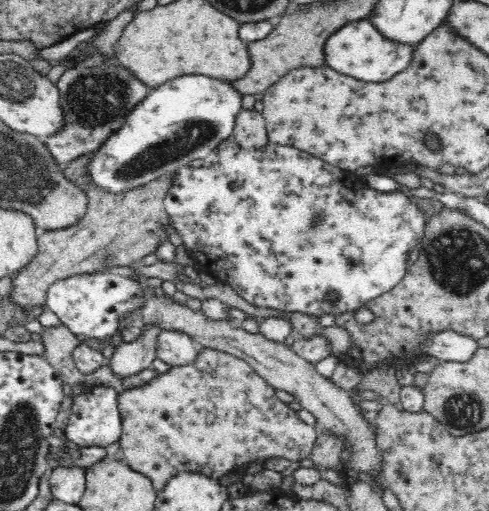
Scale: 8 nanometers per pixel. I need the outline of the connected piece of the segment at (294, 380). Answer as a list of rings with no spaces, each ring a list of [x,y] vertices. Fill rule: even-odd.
[[[144,284],[145,304],[133,314],[126,316],[119,325],[119,329],[135,324],[159,323],[160,327],[168,331],[183,331],[187,333],[200,347],[228,353],[244,360],[247,365],[260,377],[264,378],[276,390],[290,393],[301,409],[306,409],[315,418],[314,427],[317,433],[330,434],[342,438],[344,442],[344,458],[341,469],[347,473],[357,475],[362,472],[369,475],[376,483],[388,488],[383,479],[384,456],[377,448],[377,428],[371,426],[364,417],[365,408],[360,408],[353,401],[350,391],[342,389],[333,383],[331,378],[322,377],[316,372],[315,365],[296,355],[285,343],[275,342],[265,338],[262,334],[252,334],[240,328],[240,324],[220,320],[208,320],[202,311],[192,311],[188,306],[170,302],[168,298],[155,298],[152,289]]]

